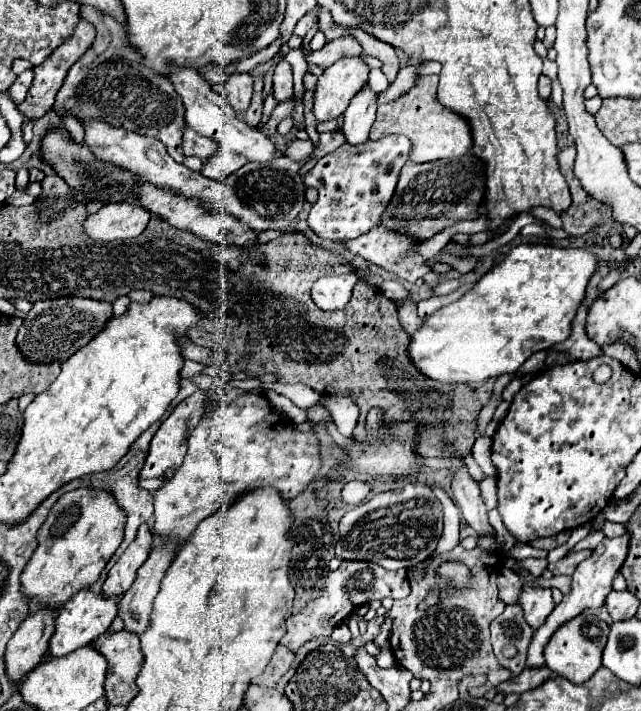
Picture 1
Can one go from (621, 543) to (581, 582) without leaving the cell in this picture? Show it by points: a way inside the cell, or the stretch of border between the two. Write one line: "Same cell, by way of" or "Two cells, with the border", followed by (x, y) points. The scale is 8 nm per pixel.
Same cell, by way of (592, 582)

